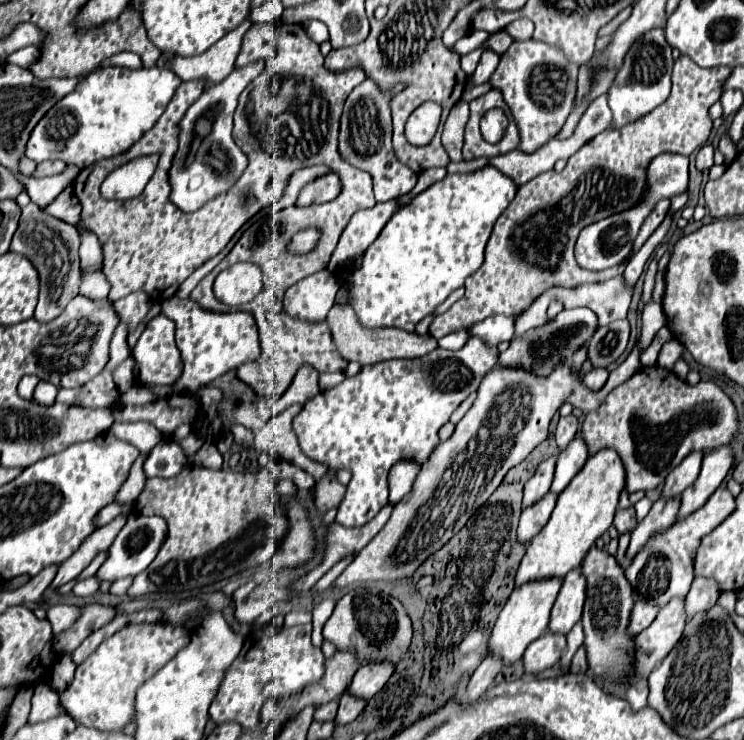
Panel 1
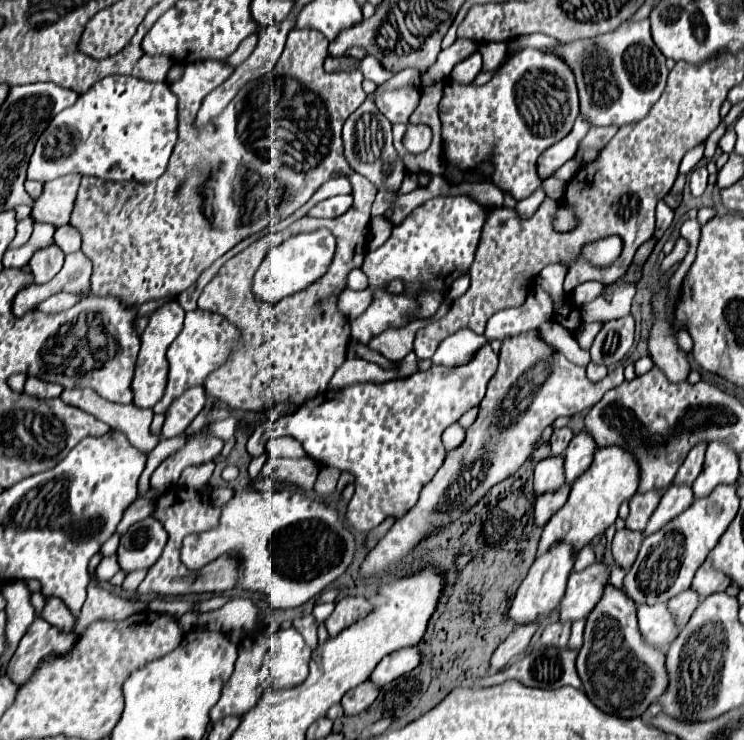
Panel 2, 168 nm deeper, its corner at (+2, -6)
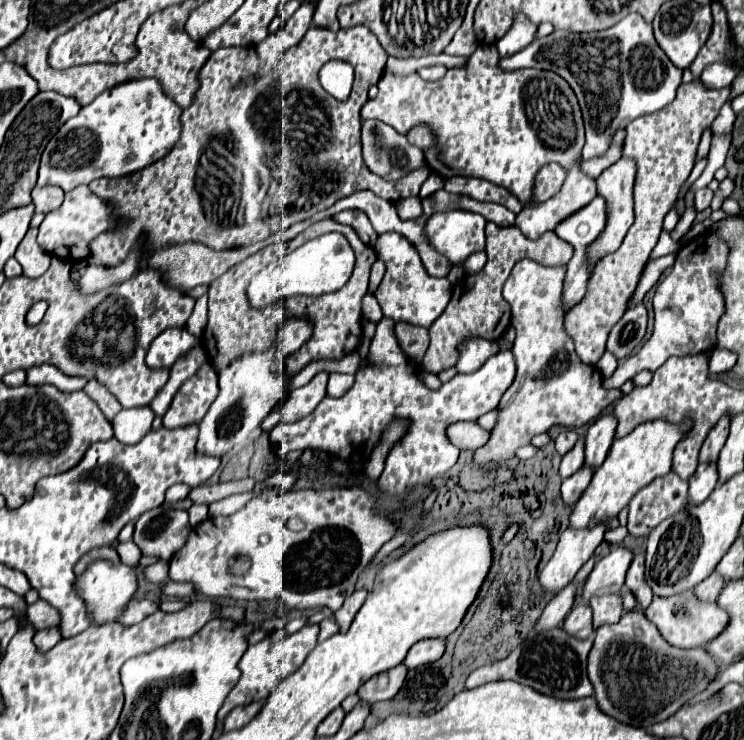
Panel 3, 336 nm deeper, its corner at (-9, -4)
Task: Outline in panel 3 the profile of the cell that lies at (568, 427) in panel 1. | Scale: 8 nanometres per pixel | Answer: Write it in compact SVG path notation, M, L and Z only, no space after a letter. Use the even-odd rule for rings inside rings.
M566 429L566 431L562 431L562 433L556 437L556 441L554 441L556 451L558 451L560 455L566 455L566 453L574 447L576 439L578 439L578 435L576 435L574 429Z

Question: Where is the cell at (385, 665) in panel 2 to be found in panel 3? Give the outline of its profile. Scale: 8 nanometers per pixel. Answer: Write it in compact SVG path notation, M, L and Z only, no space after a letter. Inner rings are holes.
M424 639L408 651L404 665L408 665L408 669L416 669L420 665L434 663L444 655L444 651L446 651L446 639Z

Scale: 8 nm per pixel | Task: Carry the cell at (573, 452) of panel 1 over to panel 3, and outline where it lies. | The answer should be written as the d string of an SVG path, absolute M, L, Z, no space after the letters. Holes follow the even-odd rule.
M612 413L600 415L586 433L586 465L600 467L608 455L608 449L616 435L616 417Z

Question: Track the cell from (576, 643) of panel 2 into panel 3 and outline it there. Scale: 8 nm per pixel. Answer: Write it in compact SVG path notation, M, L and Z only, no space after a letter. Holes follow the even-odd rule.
M622 593L592 597L590 607L594 611L594 627L600 627L604 623L618 623L622 617Z

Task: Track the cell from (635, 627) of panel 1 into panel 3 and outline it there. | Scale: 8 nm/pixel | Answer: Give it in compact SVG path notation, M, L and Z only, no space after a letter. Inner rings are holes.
M692 589L676 593L672 597L654 597L650 607L646 609L646 619L658 627L658 631L670 645L680 649L702 647L704 643L708 645L728 627L728 613L720 609L718 603L704 603L696 599Z

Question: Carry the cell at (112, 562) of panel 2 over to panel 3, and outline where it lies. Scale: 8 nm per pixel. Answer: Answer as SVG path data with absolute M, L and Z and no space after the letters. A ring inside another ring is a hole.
M134 541L118 543L116 551L118 551L120 559L124 559L124 563L132 563L132 565L138 565L138 559L142 557L142 551L140 551L140 547Z

